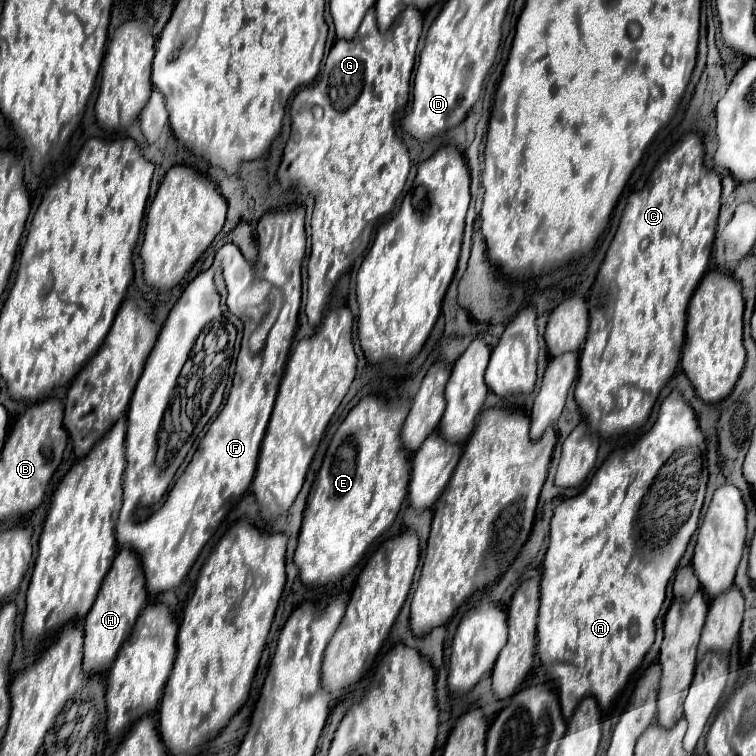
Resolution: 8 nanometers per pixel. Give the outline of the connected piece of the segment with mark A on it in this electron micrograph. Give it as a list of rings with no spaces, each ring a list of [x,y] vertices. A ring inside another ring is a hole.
[[[672,390],[672,394],[664,398],[660,404],[656,424],[636,442],[636,448],[626,452],[624,458],[618,452],[610,454],[592,476],[586,490],[574,498],[564,500],[554,510],[550,524],[550,544],[544,558],[544,574],[540,586],[542,592],[540,592],[536,650],[542,664],[546,666],[546,672],[560,682],[558,686],[560,704],[566,720],[572,718],[572,712],[576,710],[578,702],[588,694],[598,698],[602,710],[608,710],[612,698],[626,686],[630,674],[642,664],[646,652],[654,644],[656,636],[654,620],[666,598],[666,586],[672,574],[676,572],[678,562],[684,556],[692,534],[698,528],[698,516],[704,504],[706,482],[708,468],[706,468],[704,434],[698,426],[694,410],[684,402],[678,390]],[[636,512],[638,512],[636,548],[634,558],[630,560],[634,544],[632,528]],[[632,622],[638,624],[636,634],[630,634]]]

